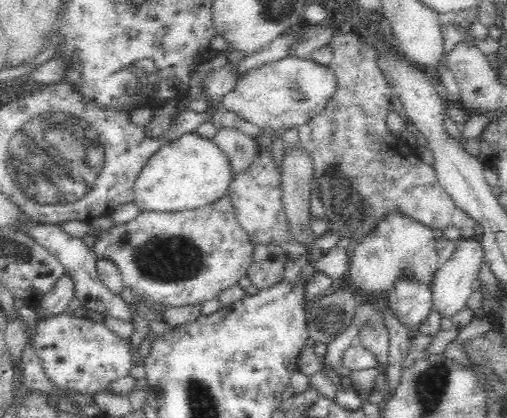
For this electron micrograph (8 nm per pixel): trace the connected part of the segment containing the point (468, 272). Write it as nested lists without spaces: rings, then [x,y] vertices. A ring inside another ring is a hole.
[[[475,235],[470,238],[460,238],[456,241],[453,255],[445,261],[430,286],[434,309],[443,318],[451,318],[451,316],[455,316],[457,312],[461,312],[467,306],[467,300],[473,294],[473,288],[477,283],[477,277],[484,261],[483,256],[482,246],[476,240]]]

